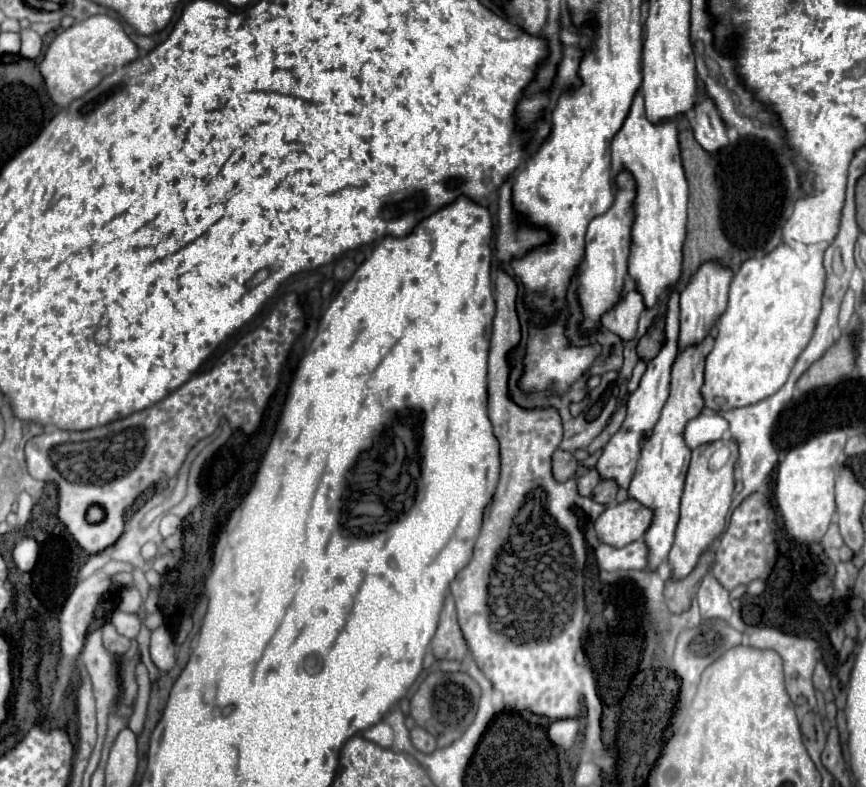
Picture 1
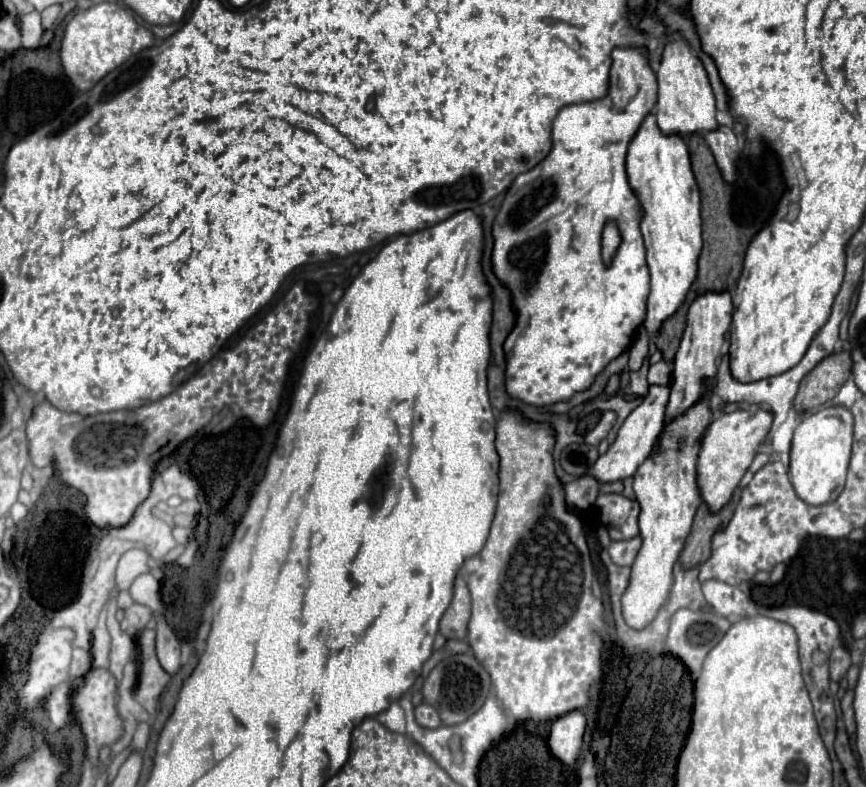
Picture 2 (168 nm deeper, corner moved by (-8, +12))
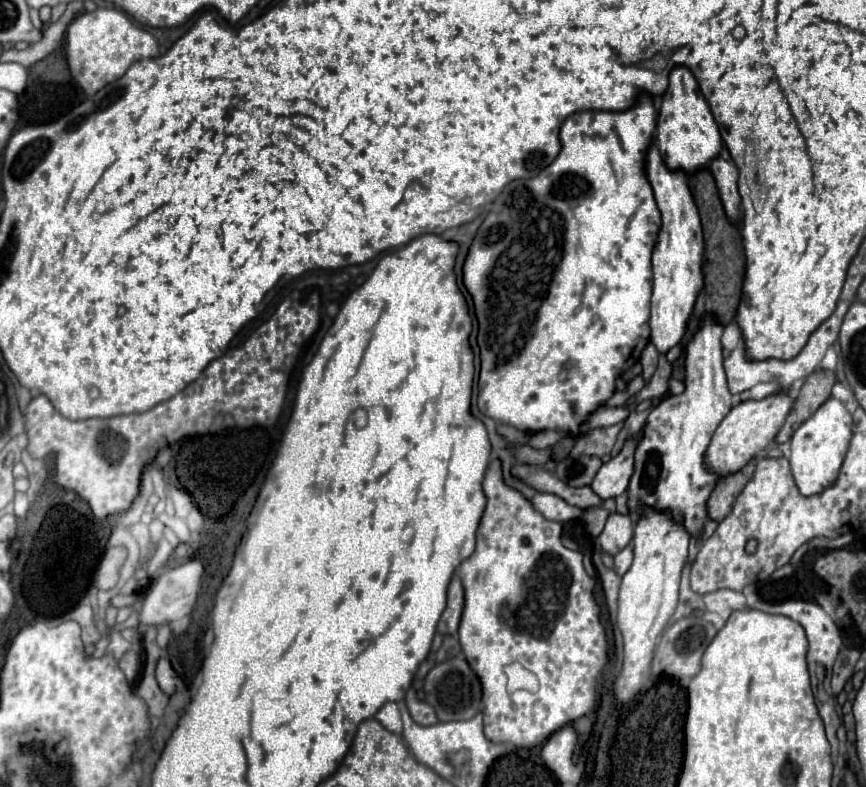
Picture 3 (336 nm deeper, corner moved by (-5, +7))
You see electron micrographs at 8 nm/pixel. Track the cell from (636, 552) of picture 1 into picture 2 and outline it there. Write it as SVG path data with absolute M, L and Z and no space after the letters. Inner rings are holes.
M638 536L630 538L630 540L622 540L622 542L612 542L608 548L612 562L618 566L632 566L632 562L640 550L640 544L642 544L642 540Z

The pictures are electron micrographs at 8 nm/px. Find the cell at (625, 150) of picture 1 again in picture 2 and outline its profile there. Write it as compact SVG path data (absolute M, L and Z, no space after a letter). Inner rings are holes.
M654 114L646 116L640 130L630 142L626 172L630 186L638 194L644 208L640 228L652 276L652 290L648 296L648 314L644 320L644 328L650 336L658 336L662 322L680 308L692 282L696 280L698 256L702 250L700 194L690 168L690 156L684 138L664 136L658 130Z

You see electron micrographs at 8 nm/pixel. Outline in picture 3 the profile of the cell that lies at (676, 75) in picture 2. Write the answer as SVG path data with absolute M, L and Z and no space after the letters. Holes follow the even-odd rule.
M677 65L669 73L669 87L661 95L655 145L659 147L661 157L669 169L681 169L685 173L705 167L715 155L719 155L719 151L723 147L721 133L711 115L711 109L709 109L705 97L701 95L693 73L687 67Z

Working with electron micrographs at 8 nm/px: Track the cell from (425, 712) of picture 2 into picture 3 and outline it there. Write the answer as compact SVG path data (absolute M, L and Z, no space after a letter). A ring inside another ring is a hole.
M409 689L405 701L407 701L409 713L411 713L411 717L415 719L415 723L419 723L419 725L435 725L435 723L437 723L435 709L433 709L431 705L427 705L425 701L419 701L419 699L415 697L415 691L413 691L413 689Z

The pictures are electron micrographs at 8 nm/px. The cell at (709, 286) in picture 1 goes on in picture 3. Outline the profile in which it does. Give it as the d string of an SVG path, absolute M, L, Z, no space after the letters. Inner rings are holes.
M705 315L701 319L699 331L691 337L685 351L685 391L677 397L663 399L647 417L643 427L643 439L635 451L635 473L631 477L629 487L629 509L637 511L639 505L649 505L655 509L671 509L675 519L681 521L689 533L695 533L707 521L705 501L715 489L717 475L711 475L703 469L703 453L723 417L731 411L731 393L727 389L727 377L723 371L723 347L721 347L723 325L715 319L715 315Z

